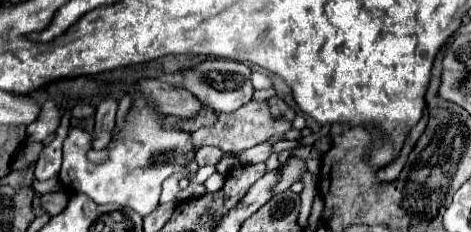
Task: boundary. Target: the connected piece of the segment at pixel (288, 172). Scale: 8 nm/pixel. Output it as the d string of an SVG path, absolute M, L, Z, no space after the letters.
M291 157L277 173L277 183L273 185L273 195L277 193L283 193L291 187L291 183L299 181L299 175L301 171L305 169L305 163L299 159L299 157Z

